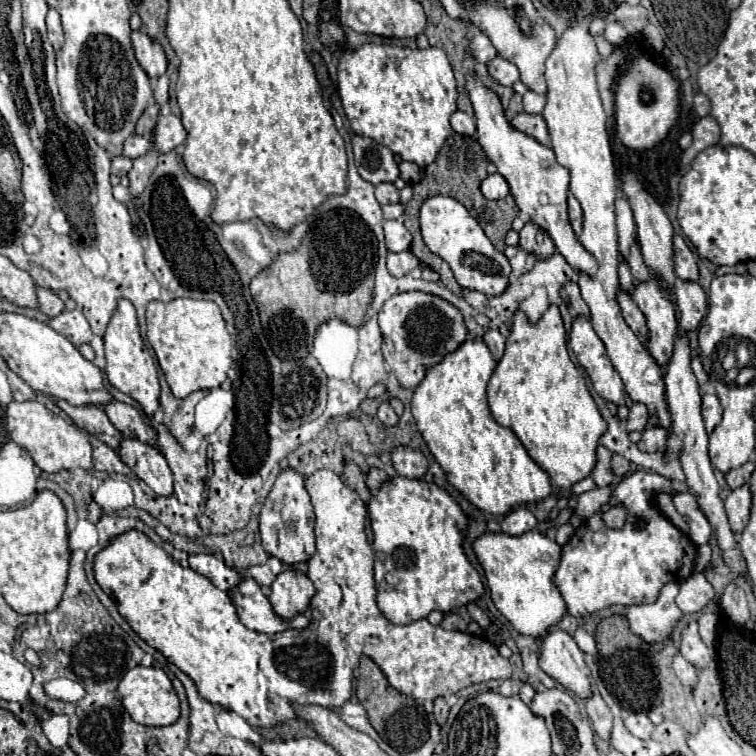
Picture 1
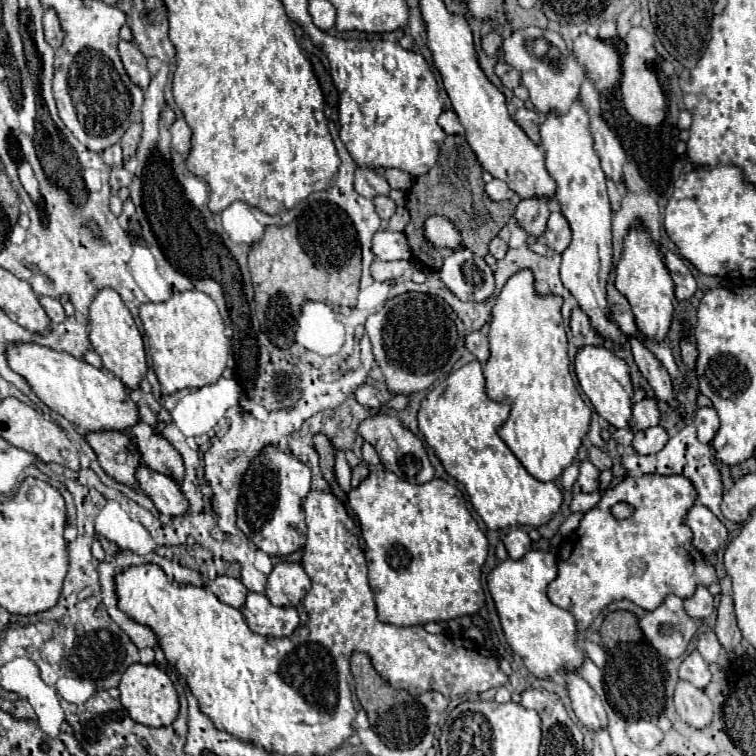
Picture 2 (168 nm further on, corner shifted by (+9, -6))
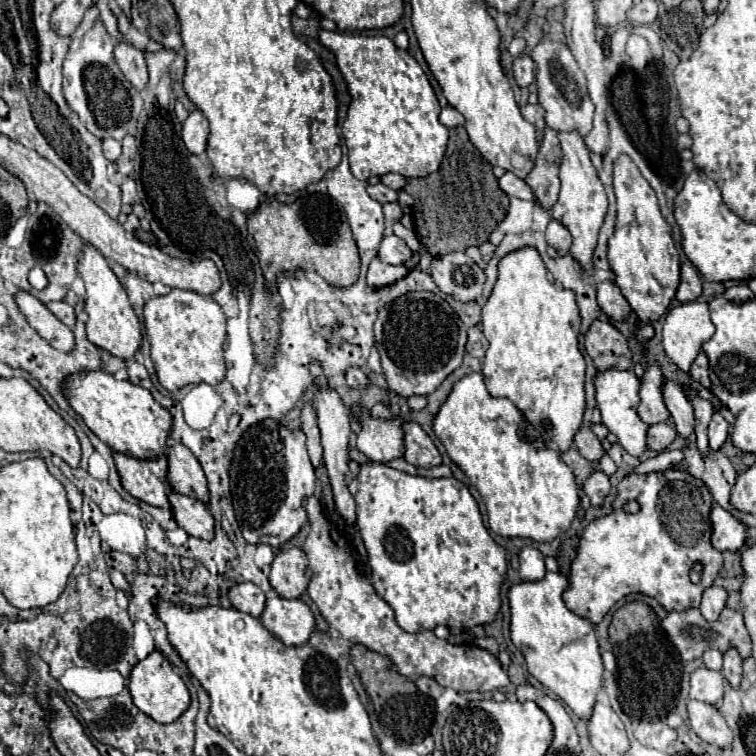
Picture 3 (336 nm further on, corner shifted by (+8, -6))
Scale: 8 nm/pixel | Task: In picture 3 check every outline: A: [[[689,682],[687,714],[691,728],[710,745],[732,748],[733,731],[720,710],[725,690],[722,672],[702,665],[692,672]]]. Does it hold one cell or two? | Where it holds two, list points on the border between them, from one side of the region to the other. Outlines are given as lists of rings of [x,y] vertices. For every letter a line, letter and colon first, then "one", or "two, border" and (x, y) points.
A: two, border (691, 700), (707, 702), (719, 708)

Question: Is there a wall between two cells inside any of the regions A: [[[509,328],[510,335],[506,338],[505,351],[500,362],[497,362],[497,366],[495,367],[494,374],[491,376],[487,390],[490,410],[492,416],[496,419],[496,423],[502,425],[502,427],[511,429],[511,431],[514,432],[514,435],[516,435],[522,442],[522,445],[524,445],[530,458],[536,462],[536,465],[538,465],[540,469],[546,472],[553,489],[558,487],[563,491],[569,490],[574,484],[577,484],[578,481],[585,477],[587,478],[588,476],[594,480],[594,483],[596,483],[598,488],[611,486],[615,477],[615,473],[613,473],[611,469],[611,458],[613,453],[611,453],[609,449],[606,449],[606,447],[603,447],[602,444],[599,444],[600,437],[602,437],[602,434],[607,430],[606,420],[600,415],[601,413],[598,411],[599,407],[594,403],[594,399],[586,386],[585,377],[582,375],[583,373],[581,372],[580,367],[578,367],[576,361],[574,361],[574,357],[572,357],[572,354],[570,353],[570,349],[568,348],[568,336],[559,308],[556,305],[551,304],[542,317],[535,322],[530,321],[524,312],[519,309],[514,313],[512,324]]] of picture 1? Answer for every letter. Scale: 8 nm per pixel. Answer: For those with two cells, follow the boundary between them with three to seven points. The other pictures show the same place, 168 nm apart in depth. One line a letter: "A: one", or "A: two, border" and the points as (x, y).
A: two, border (599, 444), (595, 448), (595, 462), (590, 475)

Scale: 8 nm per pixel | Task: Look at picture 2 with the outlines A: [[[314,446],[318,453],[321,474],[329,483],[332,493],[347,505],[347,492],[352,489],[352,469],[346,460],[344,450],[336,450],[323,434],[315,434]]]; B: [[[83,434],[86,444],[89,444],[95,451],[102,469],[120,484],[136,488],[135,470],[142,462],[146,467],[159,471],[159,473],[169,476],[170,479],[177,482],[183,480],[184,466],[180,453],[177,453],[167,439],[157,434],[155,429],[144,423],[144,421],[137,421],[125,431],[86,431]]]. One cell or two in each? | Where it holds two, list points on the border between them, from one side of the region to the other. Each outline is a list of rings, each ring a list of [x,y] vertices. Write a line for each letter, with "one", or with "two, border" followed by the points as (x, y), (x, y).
A: two, border (335, 449), (334, 476), (336, 482), (346, 492)
B: two, border (126, 429), (130, 442), (137, 449), (142, 461)

